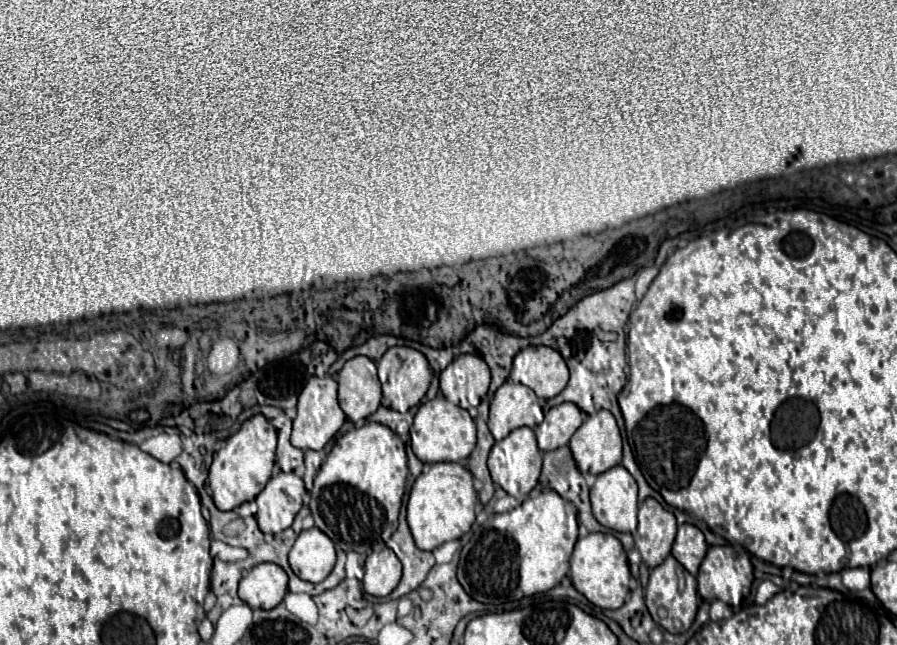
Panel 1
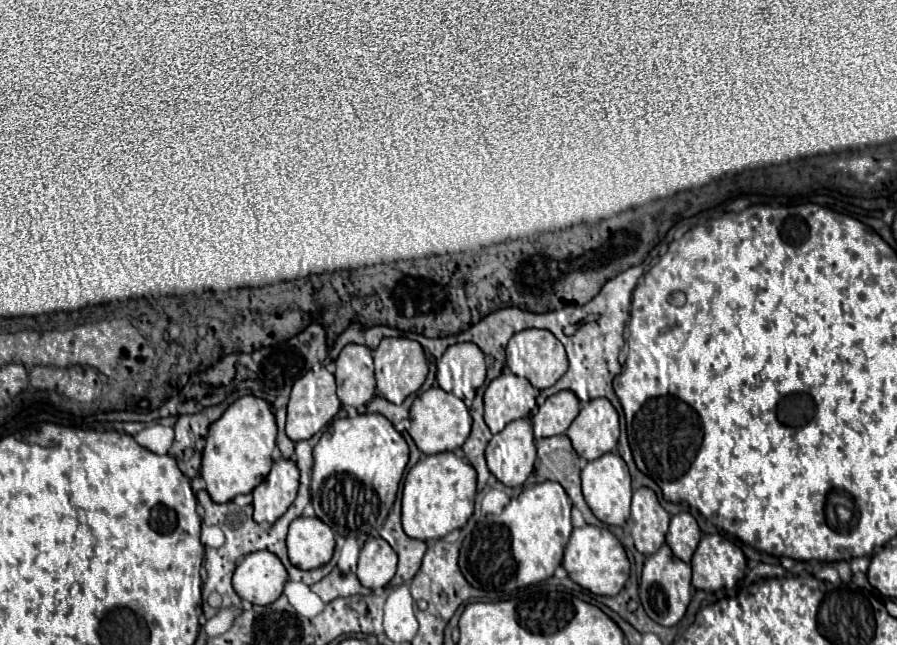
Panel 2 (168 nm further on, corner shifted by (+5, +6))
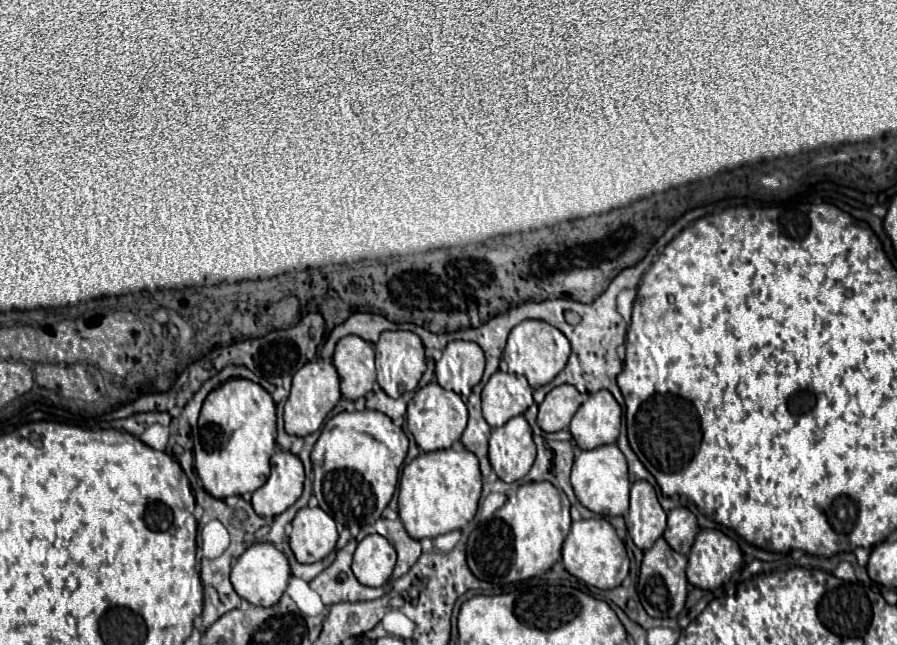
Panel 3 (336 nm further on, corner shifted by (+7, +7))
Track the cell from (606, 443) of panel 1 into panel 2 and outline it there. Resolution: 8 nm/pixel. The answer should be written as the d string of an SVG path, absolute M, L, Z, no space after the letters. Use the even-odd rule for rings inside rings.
M607 398L587 402L567 430L575 452L585 460L597 460L617 450L619 416Z

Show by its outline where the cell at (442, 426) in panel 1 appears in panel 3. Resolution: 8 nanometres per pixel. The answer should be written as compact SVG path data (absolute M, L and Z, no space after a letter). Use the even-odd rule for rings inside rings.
M429 383L423 389L415 393L415 397L407 405L407 427L411 435L415 437L415 443L423 451L437 451L437 449L447 449L455 441L461 439L465 427L467 427L467 407L463 399L453 393L445 391L439 383Z

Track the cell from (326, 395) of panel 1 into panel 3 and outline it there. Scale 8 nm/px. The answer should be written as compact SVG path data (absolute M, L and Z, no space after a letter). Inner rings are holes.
M311 361L311 363L303 365L303 369L299 369L293 377L293 387L291 387L289 399L284 406L285 431L291 435L297 435L297 437L305 437L309 433L315 433L323 425L325 417L337 405L339 399L341 399L339 375L337 375L337 369L333 367L333 363Z

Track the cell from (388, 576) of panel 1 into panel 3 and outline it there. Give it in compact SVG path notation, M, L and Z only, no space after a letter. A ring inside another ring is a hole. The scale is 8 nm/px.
M379 533L367 535L355 549L353 573L361 585L381 587L389 581L395 567L395 549Z

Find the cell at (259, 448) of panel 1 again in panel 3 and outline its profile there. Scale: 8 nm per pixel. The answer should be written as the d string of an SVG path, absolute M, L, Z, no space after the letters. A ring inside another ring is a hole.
M227 379L203 401L199 441L195 441L195 471L205 491L217 499L245 495L259 489L269 477L269 459L275 449L277 425L271 395L249 379Z

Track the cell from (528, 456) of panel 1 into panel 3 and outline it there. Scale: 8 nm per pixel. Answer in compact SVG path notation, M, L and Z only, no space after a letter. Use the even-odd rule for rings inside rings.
M523 415L493 429L489 437L489 461L497 477L505 483L523 479L529 473L535 455L533 433Z

